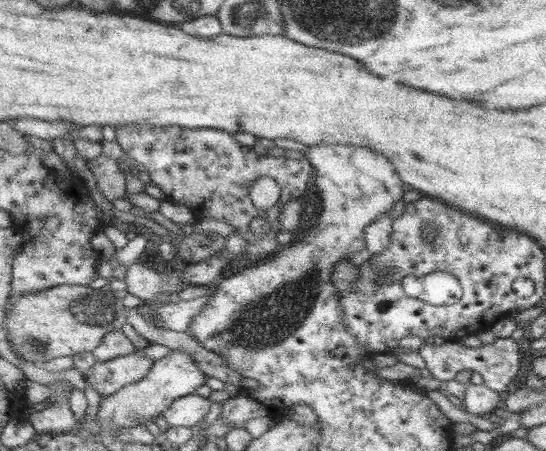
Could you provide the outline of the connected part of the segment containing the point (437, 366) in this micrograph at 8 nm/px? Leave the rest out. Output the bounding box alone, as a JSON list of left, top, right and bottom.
[417,338,520,394]

